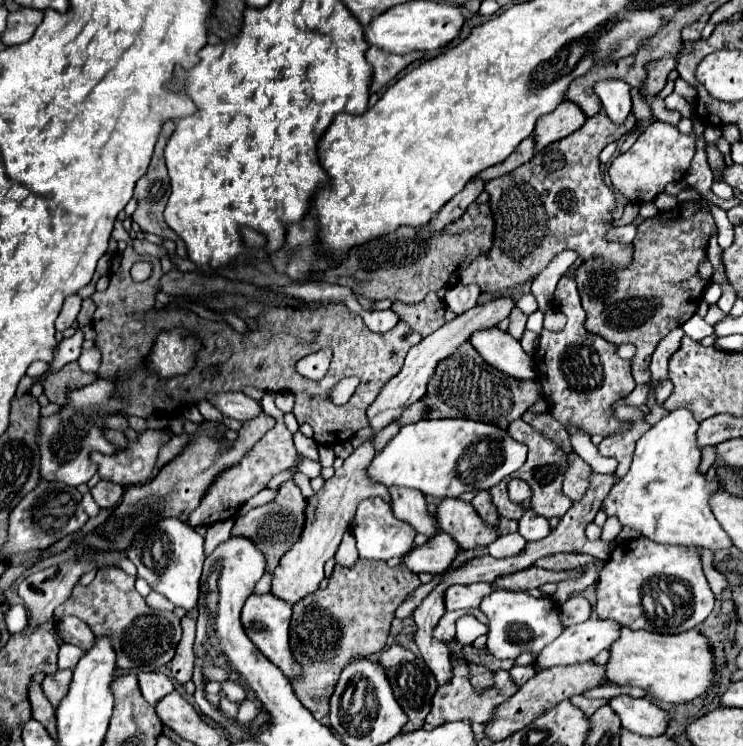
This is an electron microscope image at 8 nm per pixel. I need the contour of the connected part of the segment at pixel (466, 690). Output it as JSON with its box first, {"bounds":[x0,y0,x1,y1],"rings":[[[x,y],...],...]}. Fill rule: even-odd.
{"bounds":[424,660,518,730],"rings":[[[462,660],[462,662],[456,664],[452,670],[454,670],[452,680],[450,680],[448,684],[442,684],[442,686],[436,690],[436,694],[434,694],[432,710],[430,710],[430,714],[426,716],[426,722],[424,722],[424,728],[426,728],[426,730],[432,730],[432,728],[436,728],[436,726],[440,726],[440,724],[456,722],[456,720],[476,720],[476,722],[480,722],[480,724],[488,724],[490,718],[494,716],[496,708],[498,708],[500,704],[504,704],[510,696],[514,696],[514,694],[518,692],[518,686],[516,686],[514,680],[510,678],[510,672],[504,672],[504,670],[496,672],[496,674],[494,674],[494,680],[496,680],[494,688],[492,688],[492,690],[486,690],[486,692],[482,692],[482,694],[476,694],[474,688],[472,688],[472,684],[470,684],[470,680],[468,680],[468,672],[470,672],[470,670],[468,670],[468,662]]]}

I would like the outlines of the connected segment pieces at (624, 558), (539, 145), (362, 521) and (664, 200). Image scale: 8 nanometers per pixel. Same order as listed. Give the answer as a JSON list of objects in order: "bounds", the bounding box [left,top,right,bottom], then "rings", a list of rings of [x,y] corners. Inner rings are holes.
[{"bounds":[594,538,716,634],"rings":[[[646,538],[628,540],[628,542],[618,544],[614,548],[612,556],[608,558],[608,562],[604,564],[596,586],[598,586],[598,604],[596,604],[594,612],[600,618],[618,620],[622,626],[628,626],[632,630],[650,630],[650,632],[660,632],[660,634],[686,632],[686,630],[702,624],[716,604],[716,596],[708,586],[708,580],[702,570],[702,562],[694,548],[658,544],[658,542],[646,540]],[[654,576],[668,576],[672,580],[684,582],[692,594],[692,610],[688,610],[686,614],[674,614],[674,616],[664,614],[664,618],[658,614],[656,622],[650,622],[650,618],[642,606],[642,594],[644,594],[642,588]]]},{"bounds":[534,102,586,152],"rings":[[[566,102],[558,104],[558,108],[554,112],[548,112],[546,116],[542,116],[542,120],[538,120],[538,124],[534,128],[536,152],[540,152],[548,144],[576,132],[584,124],[584,120],[586,120],[586,116],[582,116],[582,112],[578,112],[578,108],[574,108],[574,104],[566,104]]]},{"bounds":[352,498,416,560],"rings":[[[382,498],[362,500],[352,522],[352,534],[356,538],[360,558],[366,560],[388,560],[392,556],[406,556],[410,548],[414,548],[414,538],[416,538],[416,530],[408,522],[394,518],[390,504],[384,502]]]},{"bounds":[654,192,678,210],"rings":[[[662,192],[660,196],[656,196],[654,204],[656,204],[656,208],[658,208],[658,210],[670,210],[670,208],[674,208],[674,206],[678,204],[678,200],[676,200],[676,196]]]}]

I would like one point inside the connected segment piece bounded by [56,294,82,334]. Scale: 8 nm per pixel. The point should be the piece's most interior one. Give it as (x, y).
(71, 307)

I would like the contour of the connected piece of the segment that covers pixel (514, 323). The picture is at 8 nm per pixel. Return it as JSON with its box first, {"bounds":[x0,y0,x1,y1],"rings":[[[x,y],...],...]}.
{"bounds":[508,308,528,340],"rings":[[[516,308],[516,310],[510,314],[510,328],[508,328],[508,332],[510,332],[516,340],[522,338],[522,334],[524,334],[524,330],[526,330],[526,320],[528,320],[528,316],[526,316],[520,308]]]}

